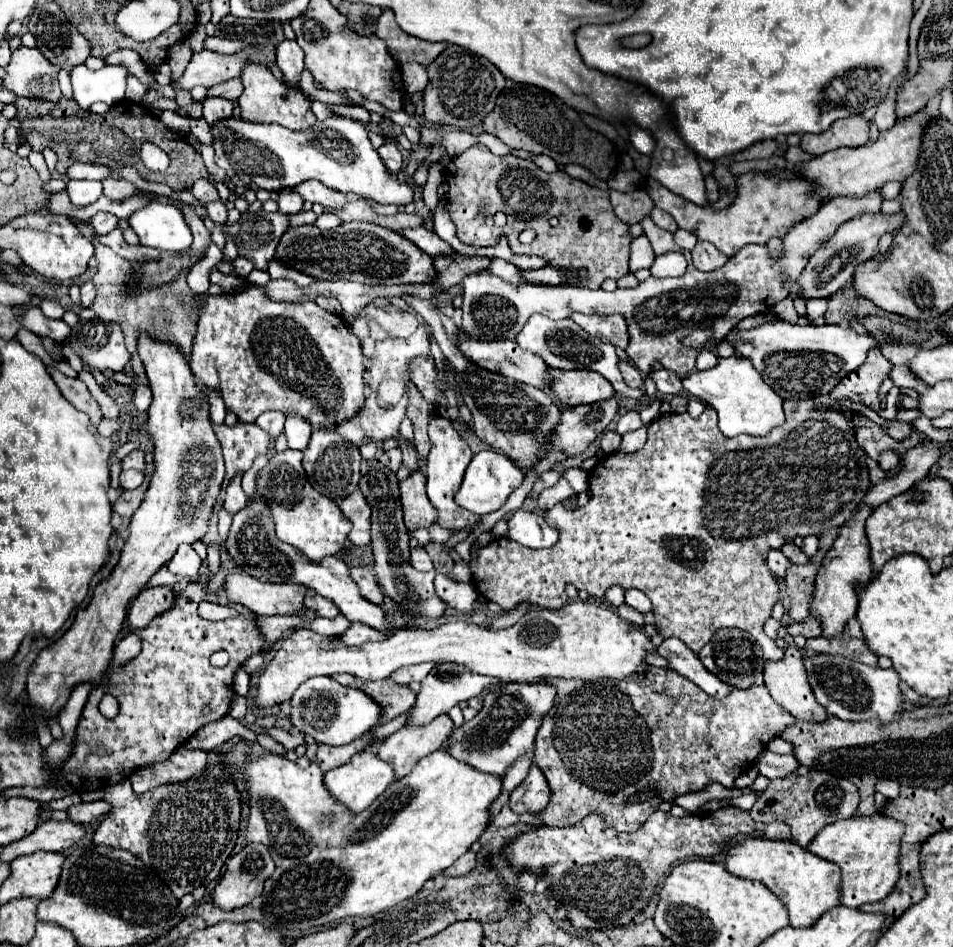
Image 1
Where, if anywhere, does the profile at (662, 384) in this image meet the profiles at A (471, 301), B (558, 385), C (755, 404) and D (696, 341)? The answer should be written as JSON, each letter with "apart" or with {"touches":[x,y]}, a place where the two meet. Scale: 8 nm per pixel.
{"A":{"touches":[666,370]},"B":"apart","C":{"touches":[681,385]},"D":"apart"}

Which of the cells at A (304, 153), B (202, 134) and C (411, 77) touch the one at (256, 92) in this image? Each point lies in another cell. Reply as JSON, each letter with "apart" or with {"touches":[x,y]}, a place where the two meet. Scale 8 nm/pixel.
{"A":{"touches":[279,124]},"B":"apart","C":"apart"}

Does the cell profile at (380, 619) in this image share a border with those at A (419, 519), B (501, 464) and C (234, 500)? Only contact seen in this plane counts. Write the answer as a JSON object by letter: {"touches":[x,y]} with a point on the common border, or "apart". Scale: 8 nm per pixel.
{"A":"apart","B":"apart","C":{"touches":[241,508]}}

